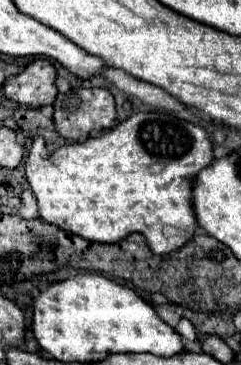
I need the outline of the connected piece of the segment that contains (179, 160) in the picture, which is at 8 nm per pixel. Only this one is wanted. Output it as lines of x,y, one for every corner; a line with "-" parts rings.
141,111
101,137
89,137
83,143
71,143
55,151
47,149
41,137
35,137
25,161
25,173
43,221
93,243
117,243
137,231
147,237
153,253
163,255
179,249
193,237
197,221
191,209
191,185
195,175
211,161
211,141
203,127
173,115

